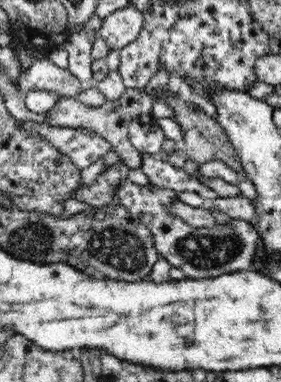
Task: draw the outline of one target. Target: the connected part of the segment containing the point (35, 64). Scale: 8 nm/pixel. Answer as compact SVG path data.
M47 57L34 60L31 64L18 79L17 89L20 93L46 90L58 96L74 98L82 91L81 81L70 70L54 66Z

